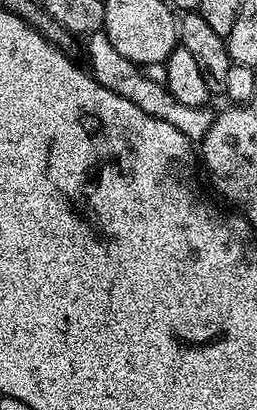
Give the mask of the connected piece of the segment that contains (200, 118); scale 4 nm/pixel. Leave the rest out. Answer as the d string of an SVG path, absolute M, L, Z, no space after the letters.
M103 32L88 35L84 42L85 54L89 57L87 69L96 82L103 84L103 88L123 96L123 100L131 100L131 104L143 108L143 112L147 112L147 116L167 120L167 124L179 128L179 132L183 132L183 136L187 136L189 141L194 144L200 143L201 139L207 136L215 117L214 111L209 111L208 105L188 106L187 104L179 104L179 100L175 100L175 96L171 96L171 92L165 89L158 79L156 82L155 79L148 78L145 75L148 73L138 63L127 60L127 56L115 52L115 48L109 43L109 37Z

